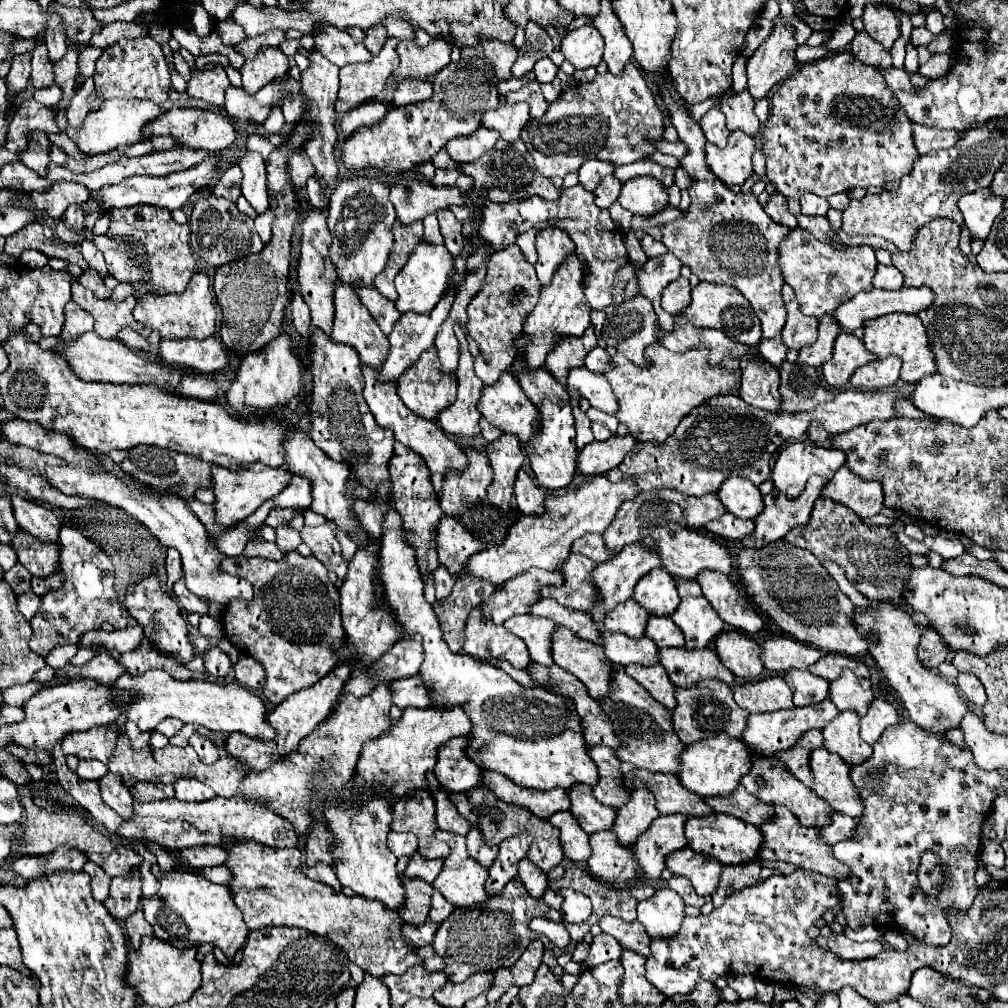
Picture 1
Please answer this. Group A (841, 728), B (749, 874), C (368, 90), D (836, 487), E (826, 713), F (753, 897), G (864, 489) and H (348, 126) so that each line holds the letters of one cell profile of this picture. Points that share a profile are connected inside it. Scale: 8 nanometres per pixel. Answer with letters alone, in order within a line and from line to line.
A
B
C
D G
E
F
H

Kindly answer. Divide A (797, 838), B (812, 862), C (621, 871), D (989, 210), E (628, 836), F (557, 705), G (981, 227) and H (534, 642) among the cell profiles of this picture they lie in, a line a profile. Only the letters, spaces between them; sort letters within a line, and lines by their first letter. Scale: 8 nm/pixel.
A B
C
D G
E
F
H

